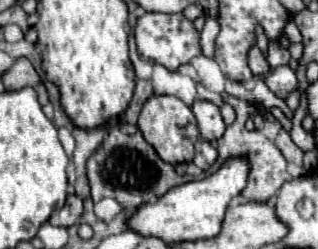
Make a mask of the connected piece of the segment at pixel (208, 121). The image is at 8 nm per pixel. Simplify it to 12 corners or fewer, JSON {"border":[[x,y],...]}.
{"border":[[208,101],[192,105],[204,141],[224,135],[220,109]]}

